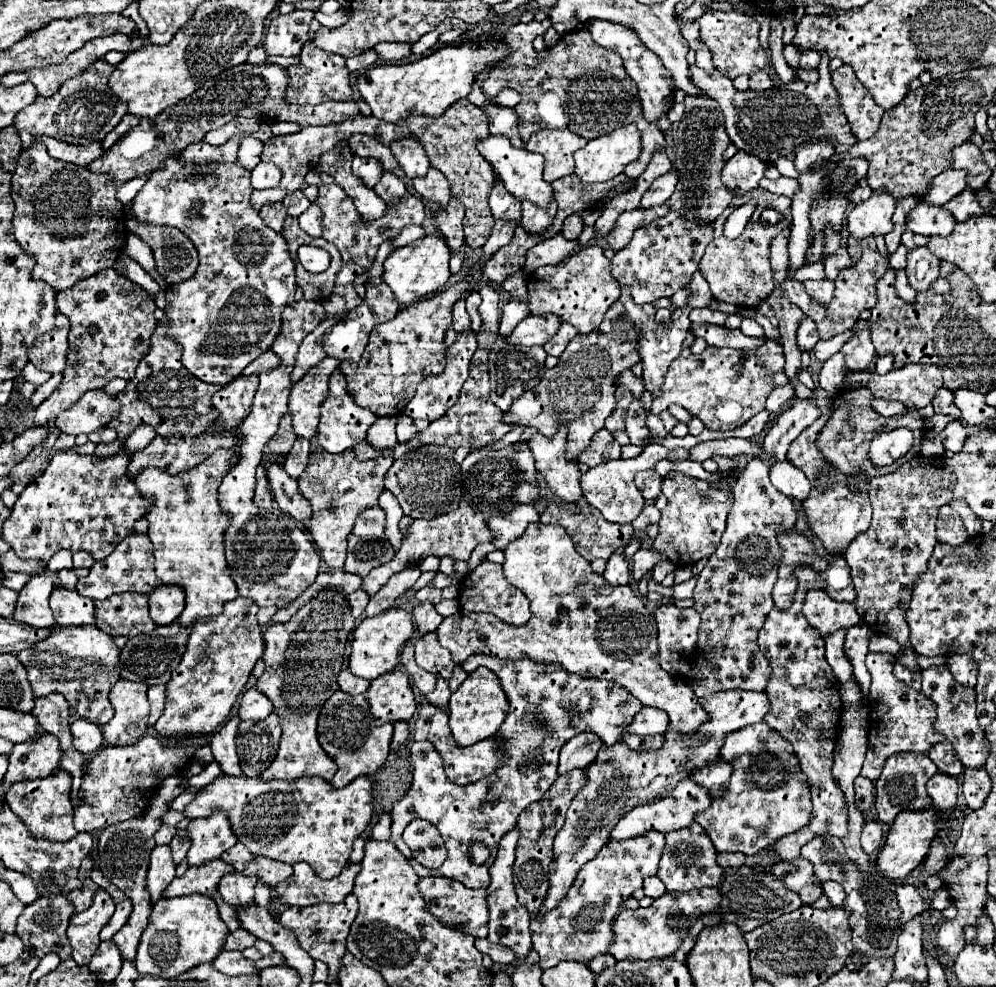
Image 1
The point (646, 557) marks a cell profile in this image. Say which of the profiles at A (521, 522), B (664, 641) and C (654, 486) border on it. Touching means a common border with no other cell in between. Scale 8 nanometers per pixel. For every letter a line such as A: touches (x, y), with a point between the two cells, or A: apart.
A: apart
B: apart
C: apart

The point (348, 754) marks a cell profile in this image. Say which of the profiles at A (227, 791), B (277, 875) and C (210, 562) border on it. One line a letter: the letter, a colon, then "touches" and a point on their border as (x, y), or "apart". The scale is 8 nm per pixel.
A: touches (349, 782)
B: apart
C: apart

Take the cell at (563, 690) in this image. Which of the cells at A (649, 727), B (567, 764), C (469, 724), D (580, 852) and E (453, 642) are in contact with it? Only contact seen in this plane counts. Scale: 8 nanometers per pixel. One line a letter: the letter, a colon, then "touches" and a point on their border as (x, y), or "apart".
A: touches (633, 719)
B: touches (571, 738)
C: touches (502, 690)
D: touches (611, 744)
E: touches (561, 667)

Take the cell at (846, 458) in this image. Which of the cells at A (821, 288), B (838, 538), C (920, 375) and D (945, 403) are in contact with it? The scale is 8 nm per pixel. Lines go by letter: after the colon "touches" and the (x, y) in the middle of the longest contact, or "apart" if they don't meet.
A: apart
B: touches (819, 448)
C: touches (870, 391)
D: apart

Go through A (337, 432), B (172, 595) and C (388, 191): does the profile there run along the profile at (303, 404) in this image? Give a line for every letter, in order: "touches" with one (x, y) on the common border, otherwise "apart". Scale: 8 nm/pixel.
A: touches (323, 402)
B: apart
C: apart

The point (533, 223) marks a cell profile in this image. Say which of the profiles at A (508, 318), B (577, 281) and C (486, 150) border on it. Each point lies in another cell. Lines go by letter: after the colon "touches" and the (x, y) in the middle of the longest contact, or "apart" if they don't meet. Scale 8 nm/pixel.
A: apart
B: apart
C: touches (536, 204)

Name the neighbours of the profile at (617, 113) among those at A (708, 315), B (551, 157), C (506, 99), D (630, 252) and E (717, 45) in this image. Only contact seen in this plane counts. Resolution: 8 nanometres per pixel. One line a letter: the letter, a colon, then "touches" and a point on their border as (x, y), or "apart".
A: apart
B: touches (558, 129)
C: touches (514, 90)
D: apart
E: apart

